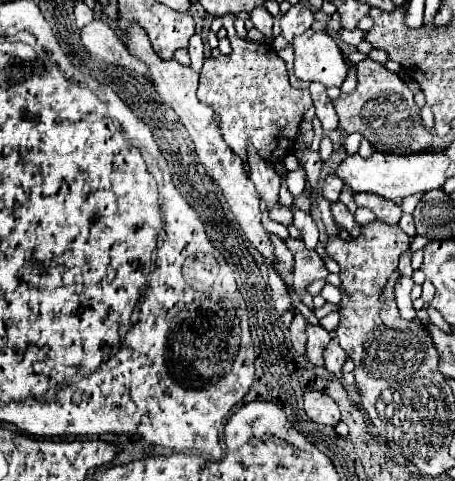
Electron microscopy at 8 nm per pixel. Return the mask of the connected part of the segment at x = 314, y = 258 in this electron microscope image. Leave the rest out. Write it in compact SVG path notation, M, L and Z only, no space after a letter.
M288 238L286 246L294 254L294 262L296 262L294 264L294 292L310 310L314 310L312 296L308 294L306 288L308 288L310 282L328 276L324 260L316 254L316 250L308 250L302 240Z

